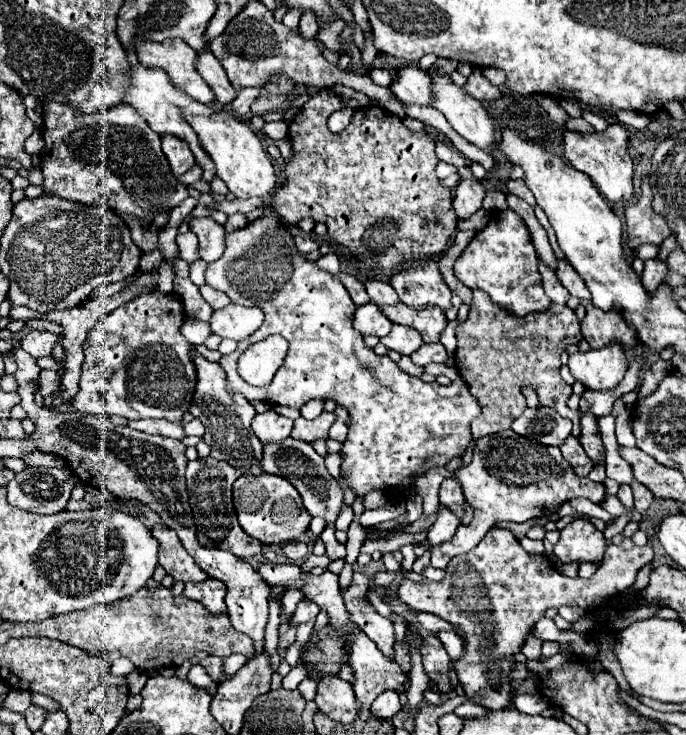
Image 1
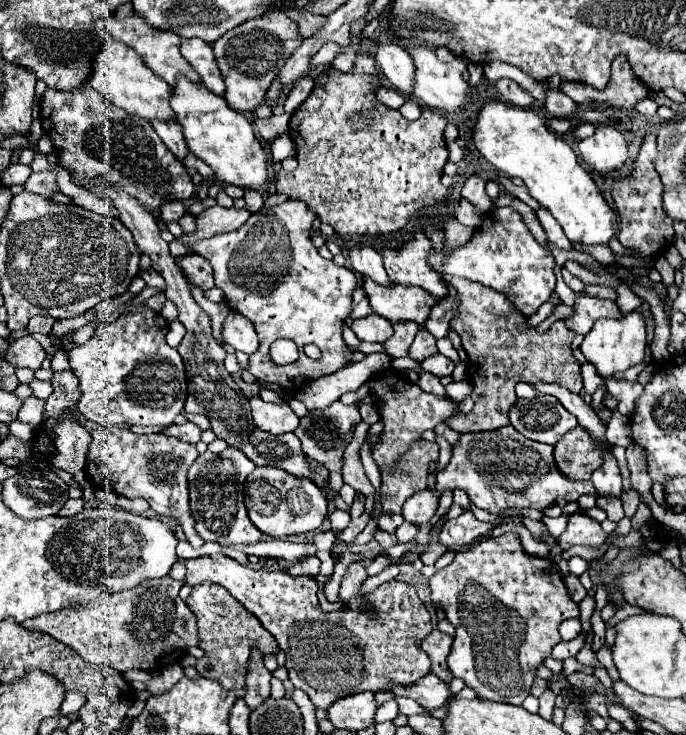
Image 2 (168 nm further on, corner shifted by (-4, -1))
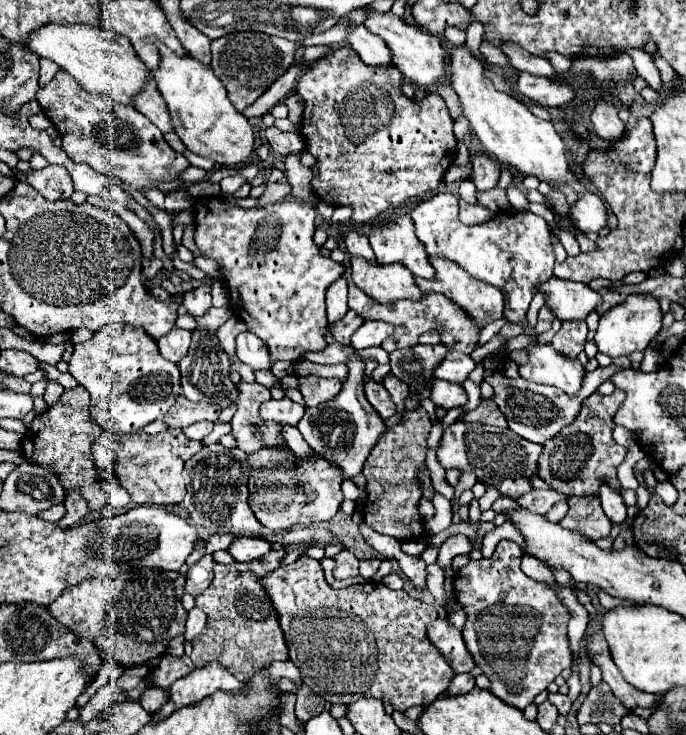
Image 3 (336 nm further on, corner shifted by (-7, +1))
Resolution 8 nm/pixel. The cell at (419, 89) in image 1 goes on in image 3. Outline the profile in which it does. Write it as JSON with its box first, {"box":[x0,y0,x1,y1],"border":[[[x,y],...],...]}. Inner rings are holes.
{"box":[347,25,393,67],"border":[[[363,25],[351,29],[347,43],[351,45],[351,49],[355,49],[361,55],[361,59],[367,65],[373,65],[373,67],[391,67],[393,65],[391,51],[387,51],[387,45],[375,33],[369,33]]]}

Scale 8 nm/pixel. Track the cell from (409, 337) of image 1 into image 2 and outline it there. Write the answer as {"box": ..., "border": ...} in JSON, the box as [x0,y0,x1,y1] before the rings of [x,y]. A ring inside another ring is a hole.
{"box":[406,329,438,361],"border":[[[420,329],[420,333],[416,335],[416,341],[412,343],[412,347],[408,349],[406,357],[414,359],[414,361],[424,361],[426,357],[432,357],[438,353],[438,347],[436,347],[436,339],[426,331],[426,329]]]}

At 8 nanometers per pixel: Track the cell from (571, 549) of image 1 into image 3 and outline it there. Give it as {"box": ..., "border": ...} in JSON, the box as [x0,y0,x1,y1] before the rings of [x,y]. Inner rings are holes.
{"box":[561,497,611,541],"border":[[[571,497],[569,513],[561,519],[563,527],[587,535],[591,541],[603,539],[611,533],[611,521],[601,509],[597,497]]]}

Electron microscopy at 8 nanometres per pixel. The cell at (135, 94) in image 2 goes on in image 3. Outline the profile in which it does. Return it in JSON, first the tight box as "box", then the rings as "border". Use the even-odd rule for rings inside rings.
{"box":[31,25,153,103],"border":[[[45,25],[31,37],[31,49],[39,57],[55,61],[61,69],[77,79],[77,83],[93,95],[109,95],[117,103],[133,103],[135,95],[143,89],[145,81],[153,77],[153,71],[143,65],[135,55],[127,37],[107,31],[103,27],[87,25]]]}

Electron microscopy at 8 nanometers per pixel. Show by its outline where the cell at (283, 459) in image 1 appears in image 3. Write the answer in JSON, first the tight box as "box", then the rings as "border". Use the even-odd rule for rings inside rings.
{"box":[231,383,287,453],"border":[[[239,383],[239,403],[231,419],[231,435],[245,453],[261,451],[263,447],[287,447],[281,427],[259,417],[259,405],[267,399],[271,399],[267,387],[259,383]]]}

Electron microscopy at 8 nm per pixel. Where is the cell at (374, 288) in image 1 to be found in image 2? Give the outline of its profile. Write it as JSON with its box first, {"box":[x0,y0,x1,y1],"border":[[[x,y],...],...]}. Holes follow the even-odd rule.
{"box":[348,245,390,285],"border":[[[366,245],[350,247],[348,257],[350,257],[354,271],[358,271],[366,277],[372,277],[380,285],[390,285],[390,277],[386,275],[386,271],[382,267],[382,257],[372,247],[366,247]]]}

